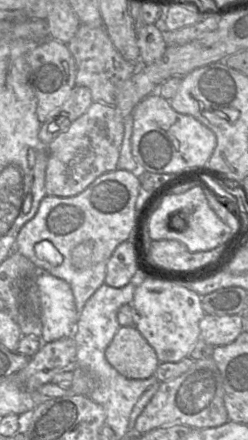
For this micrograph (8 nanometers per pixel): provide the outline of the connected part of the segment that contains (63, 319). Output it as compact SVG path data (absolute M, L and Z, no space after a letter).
M48 272L37 277L41 307L43 343L71 337L79 317L70 285Z

